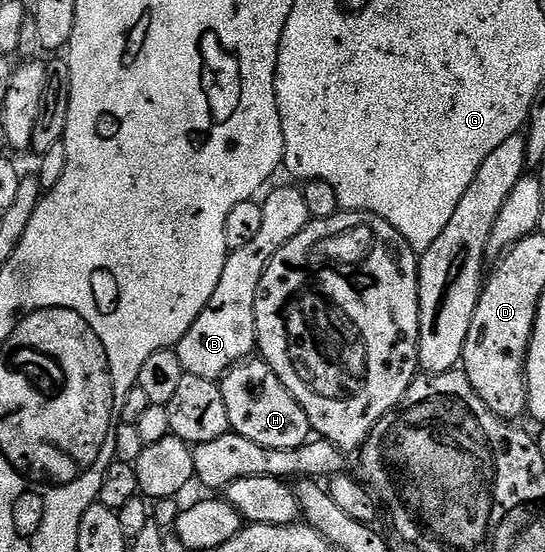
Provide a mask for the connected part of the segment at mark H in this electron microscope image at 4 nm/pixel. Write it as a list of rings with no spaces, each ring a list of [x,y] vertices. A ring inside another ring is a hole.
[[[252,356],[232,366],[223,375],[221,385],[231,430],[245,436],[245,440],[253,440],[261,448],[301,448],[312,441],[311,421],[305,416],[305,408],[262,357]]]

